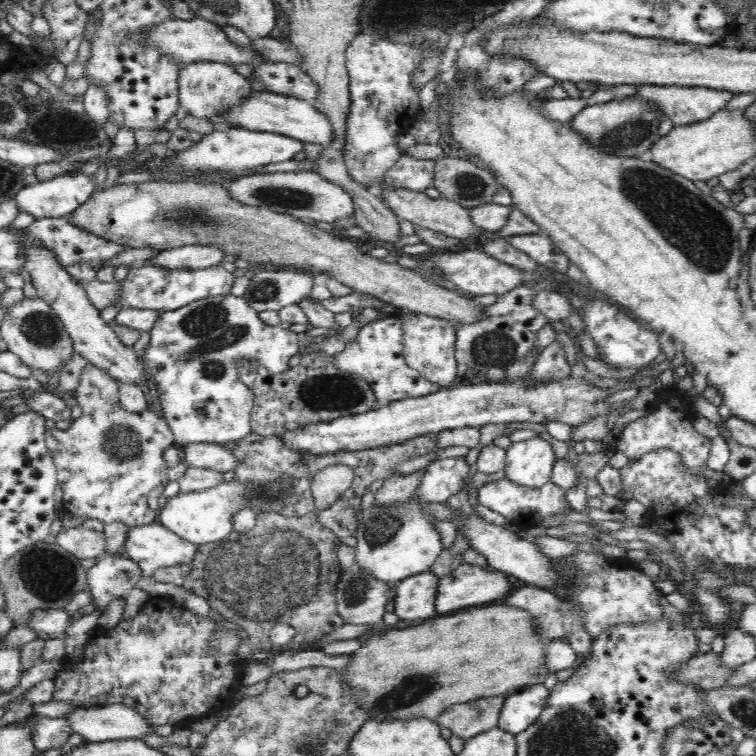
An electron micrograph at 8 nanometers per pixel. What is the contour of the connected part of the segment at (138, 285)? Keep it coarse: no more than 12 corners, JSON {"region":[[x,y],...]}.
{"region":[[141,264],[113,306],[176,310],[230,296],[221,264],[168,270]]}

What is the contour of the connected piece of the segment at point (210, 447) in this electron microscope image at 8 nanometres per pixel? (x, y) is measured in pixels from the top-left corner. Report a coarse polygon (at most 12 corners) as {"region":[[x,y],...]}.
{"region":[[219,444],[183,445],[186,466],[218,472],[238,461]]}

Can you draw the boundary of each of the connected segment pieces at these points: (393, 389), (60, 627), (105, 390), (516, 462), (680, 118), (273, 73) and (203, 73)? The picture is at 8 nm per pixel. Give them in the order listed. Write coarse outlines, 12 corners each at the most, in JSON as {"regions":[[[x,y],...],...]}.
{"regions":[[[402,319],[363,326],[332,357],[380,405],[438,392],[408,366]],[[64,608],[36,609],[26,622],[38,639],[63,639],[72,624]],[[92,363],[45,434],[65,512],[146,526],[178,445]],[[541,437],[506,449],[504,476],[545,486],[556,455]],[[636,85],[674,126],[697,123],[734,96],[703,87]],[[258,62],[256,80],[267,92],[312,103],[318,85],[299,66]],[[222,62],[180,72],[179,104],[218,128],[225,110],[254,92]]]}

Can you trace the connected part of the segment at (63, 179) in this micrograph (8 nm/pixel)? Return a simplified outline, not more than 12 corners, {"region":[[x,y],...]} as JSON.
{"region":[[76,170],[18,191],[19,212],[70,215],[96,190]]}

